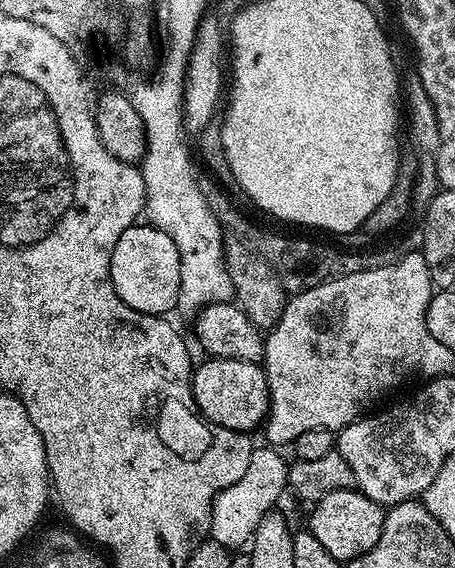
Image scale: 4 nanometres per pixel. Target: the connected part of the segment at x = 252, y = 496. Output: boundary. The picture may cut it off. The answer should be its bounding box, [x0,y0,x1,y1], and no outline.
[210,446,288,550]

